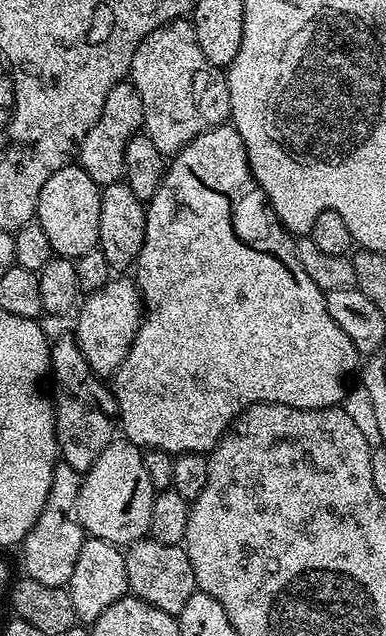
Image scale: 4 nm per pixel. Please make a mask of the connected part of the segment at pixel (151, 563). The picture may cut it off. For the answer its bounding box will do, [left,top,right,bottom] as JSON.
[124,535,198,615]

